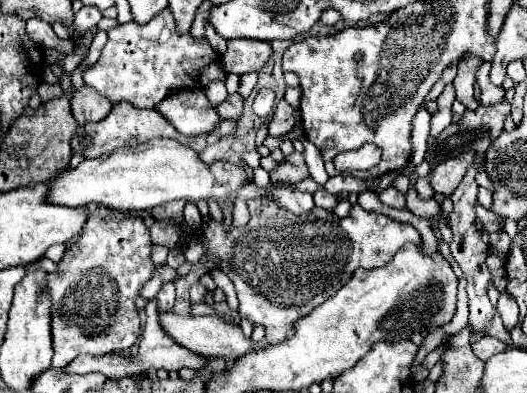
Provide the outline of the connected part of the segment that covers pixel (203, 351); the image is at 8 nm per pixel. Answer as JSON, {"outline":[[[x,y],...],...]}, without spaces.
{"outline":[[[158,311],[158,317],[160,317],[160,325],[164,327],[164,331],[176,343],[180,343],[182,347],[186,347],[186,349],[190,349],[190,351],[194,351],[198,355],[204,355],[204,357],[224,357],[224,359],[236,361],[238,357],[262,347],[262,343],[256,343],[250,337],[244,337],[244,333],[242,333],[238,323],[226,323],[218,315],[204,315],[204,317],[188,315],[188,317],[180,317],[180,315],[172,313],[172,311]]]}

